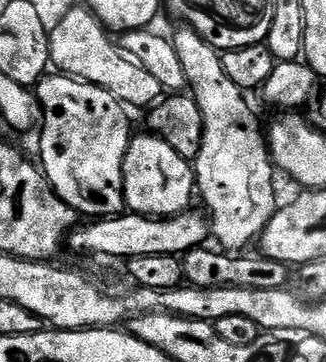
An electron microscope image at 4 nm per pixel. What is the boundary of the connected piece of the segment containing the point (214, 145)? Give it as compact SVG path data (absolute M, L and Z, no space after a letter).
M182 26L179 32L172 36L176 58L180 58L180 67L184 69L186 88L193 96L196 106L202 115L202 141L198 156L192 162L194 169L194 182L197 195L202 196L206 203L205 211L208 213L210 230L213 239L219 240L221 247L226 250L246 250L250 243L257 241L262 235L264 226L268 226L270 219L280 207L280 199L274 193L274 176L276 165L270 155L270 145L264 124L258 121L256 113L250 109L246 101L247 93L232 78L228 78L224 71L222 52L209 44L200 34L192 29Z

